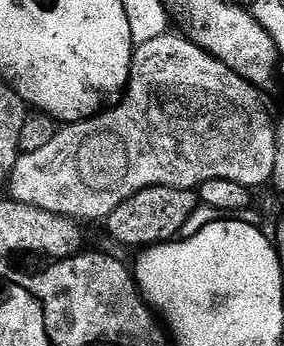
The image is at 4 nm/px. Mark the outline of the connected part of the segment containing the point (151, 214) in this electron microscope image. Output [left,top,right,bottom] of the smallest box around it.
[107,187,199,249]

